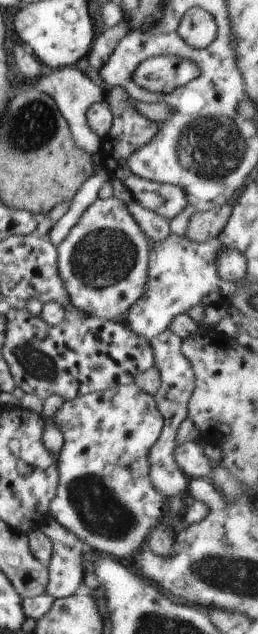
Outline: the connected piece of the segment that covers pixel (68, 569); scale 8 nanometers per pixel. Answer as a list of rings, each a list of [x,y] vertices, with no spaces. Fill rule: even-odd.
[[[52,517],[40,529],[52,541],[52,559],[48,566],[50,579],[46,592],[54,598],[70,597],[84,583],[86,569],[83,560],[87,549],[84,541]]]

